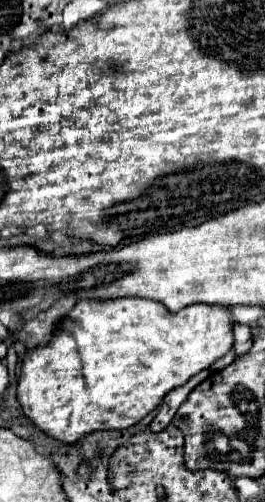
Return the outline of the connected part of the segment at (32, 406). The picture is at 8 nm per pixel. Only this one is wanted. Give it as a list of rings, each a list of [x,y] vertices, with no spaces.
[[[79,301],[73,311],[59,323],[59,329],[55,329],[51,341],[47,345],[39,345],[39,349],[33,349],[31,353],[25,355],[23,365],[21,365],[21,375],[17,381],[17,401],[23,407],[25,417],[35,423],[45,435],[61,441],[61,443],[75,443],[81,437],[93,433],[93,431],[111,431],[111,429],[127,429],[137,425],[145,415],[149,415],[161,399],[175,387],[185,385],[193,375],[197,375],[203,369],[209,369],[221,355],[225,355],[233,347],[233,325],[229,321],[229,309],[215,307],[215,305],[191,305],[181,309],[179,313],[171,313],[161,305],[159,301]]]

